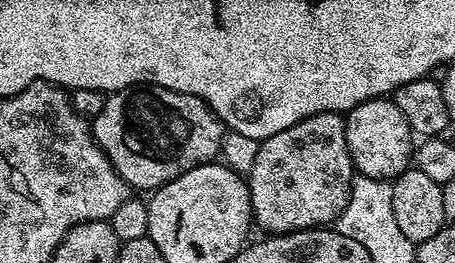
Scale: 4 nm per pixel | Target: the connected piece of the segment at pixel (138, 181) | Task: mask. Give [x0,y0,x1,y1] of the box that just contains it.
[92,86,224,190]

